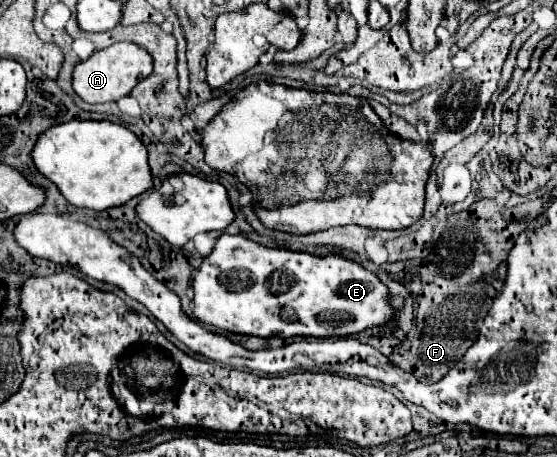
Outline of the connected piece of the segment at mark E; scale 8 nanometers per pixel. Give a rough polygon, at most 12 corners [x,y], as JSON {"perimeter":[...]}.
{"perimeter":[[223,233],[195,317],[255,337],[339,339],[397,321],[339,253]]}

